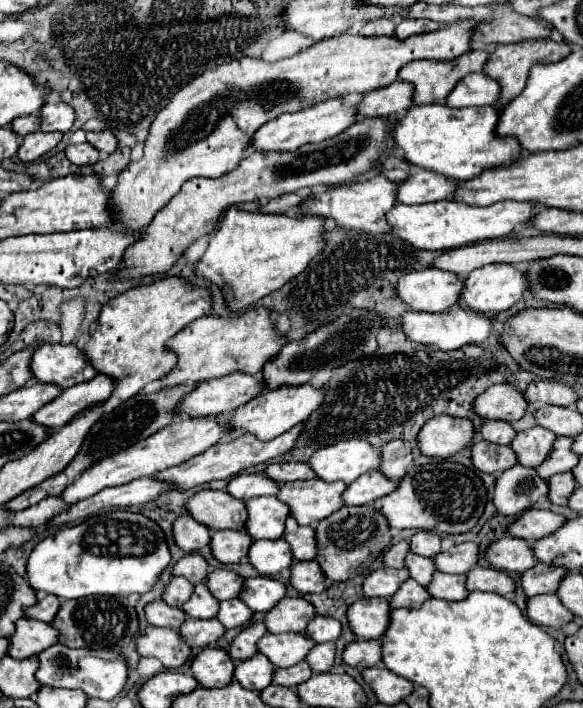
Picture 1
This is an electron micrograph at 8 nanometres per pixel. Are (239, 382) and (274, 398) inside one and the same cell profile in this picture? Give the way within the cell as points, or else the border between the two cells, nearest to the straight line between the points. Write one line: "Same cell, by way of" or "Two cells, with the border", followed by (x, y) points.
Two cells, with the border (218, 416), (234, 413), (239, 407), (246, 405), (251, 399), (258, 397), (261, 393), (267, 392), (268, 389)

